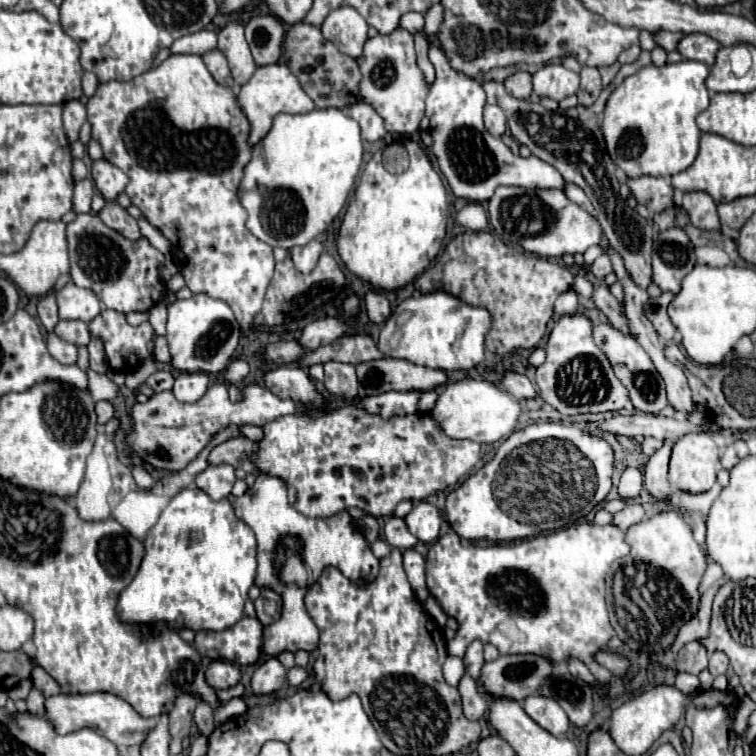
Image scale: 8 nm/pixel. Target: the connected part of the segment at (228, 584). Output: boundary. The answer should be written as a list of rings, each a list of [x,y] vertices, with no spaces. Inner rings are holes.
[[[181,489],[171,501],[169,505],[161,511],[159,515],[159,521],[153,525],[153,529],[149,531],[147,539],[145,539],[145,557],[141,561],[141,567],[139,567],[139,573],[135,575],[135,579],[131,581],[129,587],[125,587],[119,595],[119,601],[117,601],[117,617],[119,621],[123,623],[129,623],[129,625],[135,625],[135,627],[141,627],[141,629],[149,629],[151,635],[159,635],[159,623],[163,623],[165,627],[169,629],[175,629],[177,625],[177,619],[183,619],[183,627],[191,629],[191,631],[223,631],[223,629],[229,629],[233,627],[241,617],[243,617],[243,605],[247,601],[247,591],[249,587],[253,585],[255,581],[255,573],[257,573],[257,559],[255,559],[255,553],[257,553],[257,543],[255,543],[255,535],[253,531],[241,521],[235,517],[235,511],[229,503],[229,499],[221,499],[221,501],[213,501],[205,491],[201,489]]]

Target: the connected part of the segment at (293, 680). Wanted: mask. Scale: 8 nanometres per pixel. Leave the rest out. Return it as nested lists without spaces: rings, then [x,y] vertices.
[[[293,667],[293,669],[287,671],[287,683],[289,685],[297,687],[297,685],[301,685],[305,681],[305,677],[307,677],[307,671],[303,667]]]

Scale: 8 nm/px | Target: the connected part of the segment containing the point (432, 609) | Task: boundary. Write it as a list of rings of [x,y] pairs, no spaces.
[[[429,597],[427,601],[425,601],[425,609],[427,609],[427,613],[441,625],[441,627],[445,627],[445,621],[447,621],[447,615],[443,613],[443,609],[437,605],[437,601],[433,601],[433,597]]]

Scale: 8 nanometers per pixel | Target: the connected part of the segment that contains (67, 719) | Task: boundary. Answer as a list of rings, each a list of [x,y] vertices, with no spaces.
[[[87,693],[87,695],[53,695],[45,699],[45,717],[51,721],[53,729],[59,735],[73,733],[77,729],[89,727],[95,729],[113,741],[115,745],[141,745],[145,741],[145,729],[147,733],[157,725],[157,719],[143,719],[135,713],[131,705],[127,705],[123,699],[111,695],[111,693]]]

